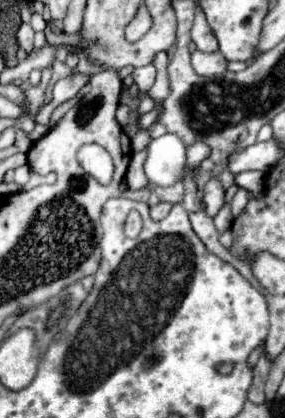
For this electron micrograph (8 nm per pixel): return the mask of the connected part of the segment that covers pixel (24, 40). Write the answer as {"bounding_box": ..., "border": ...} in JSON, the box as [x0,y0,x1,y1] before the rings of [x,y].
{"bounding_box":[17,24,35,52],"border":[[[23,24],[17,32],[17,42],[23,50],[31,52],[33,50],[33,38],[35,38],[35,30],[29,26],[29,24]]]}

